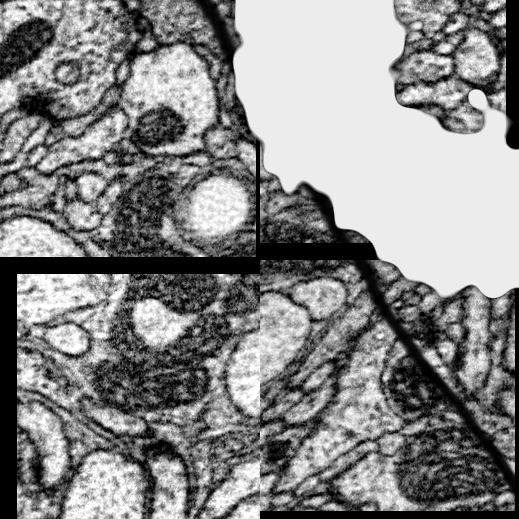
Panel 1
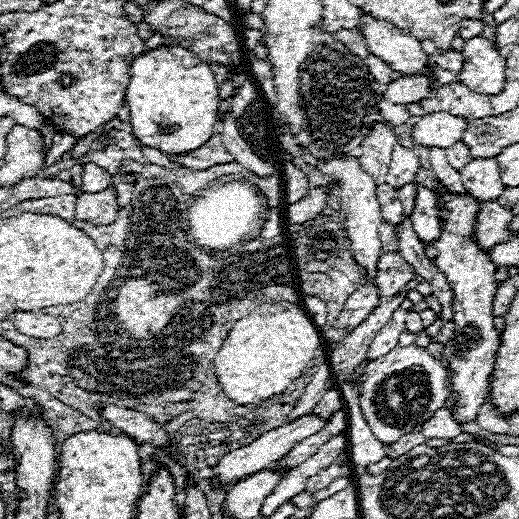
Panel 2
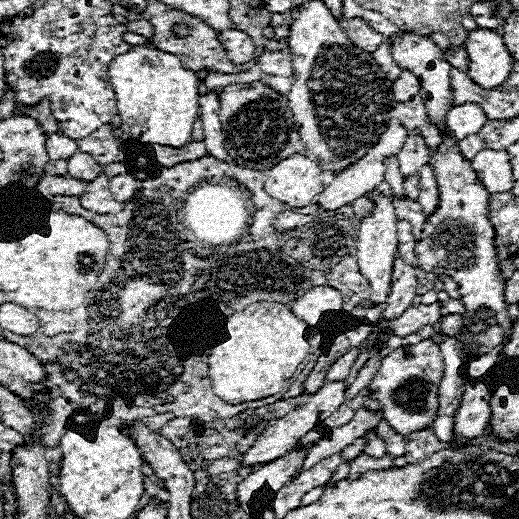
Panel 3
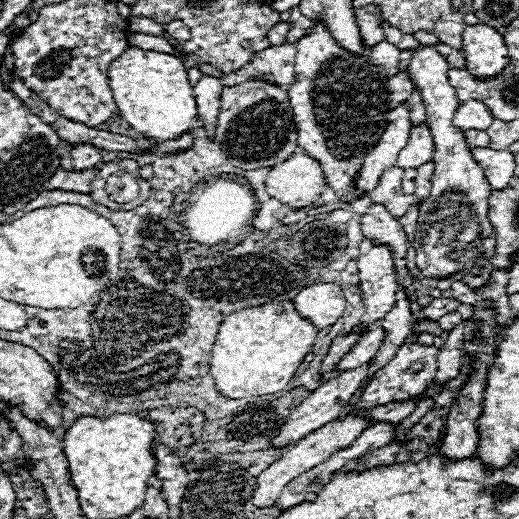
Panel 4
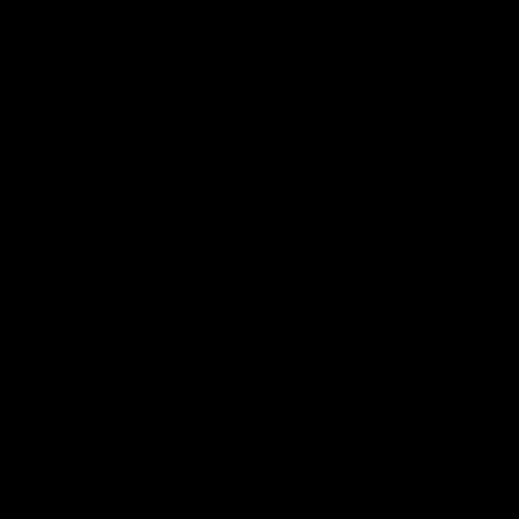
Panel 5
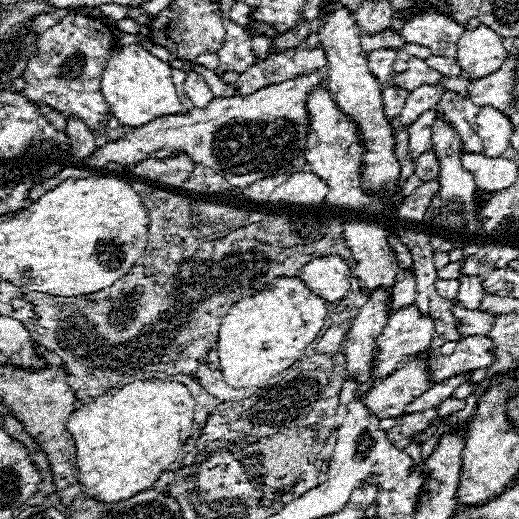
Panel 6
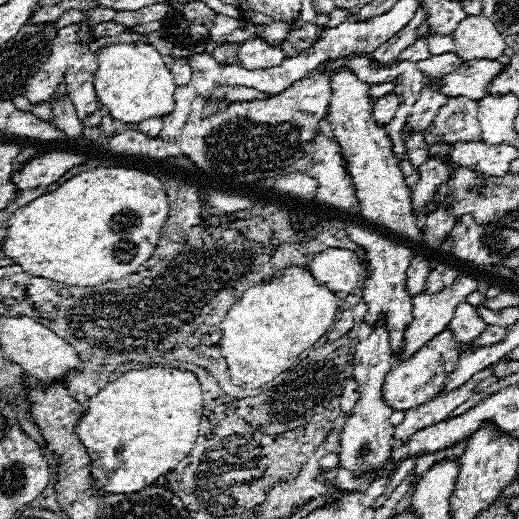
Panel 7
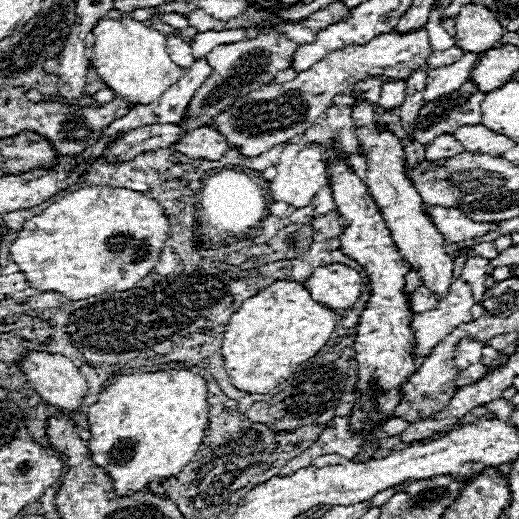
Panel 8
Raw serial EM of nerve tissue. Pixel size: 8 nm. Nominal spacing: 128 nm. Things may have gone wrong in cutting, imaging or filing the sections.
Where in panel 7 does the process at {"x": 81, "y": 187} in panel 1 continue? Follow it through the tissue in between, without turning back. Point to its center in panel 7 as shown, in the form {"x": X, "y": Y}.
{"x": 65, "y": 117}

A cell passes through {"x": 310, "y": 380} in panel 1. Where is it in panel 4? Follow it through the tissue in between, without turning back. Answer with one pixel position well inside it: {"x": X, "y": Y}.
{"x": 361, "y": 354}

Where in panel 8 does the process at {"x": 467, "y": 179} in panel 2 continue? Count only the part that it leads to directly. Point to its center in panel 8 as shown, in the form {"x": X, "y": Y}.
{"x": 477, "y": 140}

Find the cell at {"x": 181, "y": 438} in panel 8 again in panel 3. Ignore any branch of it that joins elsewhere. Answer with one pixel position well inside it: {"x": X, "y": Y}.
{"x": 101, "y": 472}

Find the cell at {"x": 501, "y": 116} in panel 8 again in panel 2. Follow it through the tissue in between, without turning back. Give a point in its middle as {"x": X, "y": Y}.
{"x": 441, "y": 130}

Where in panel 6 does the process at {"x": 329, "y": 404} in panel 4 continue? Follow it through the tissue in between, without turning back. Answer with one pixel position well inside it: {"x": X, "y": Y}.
{"x": 406, "y": 332}

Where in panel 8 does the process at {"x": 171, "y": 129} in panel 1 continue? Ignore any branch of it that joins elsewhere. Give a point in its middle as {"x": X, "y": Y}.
{"x": 132, "y": 60}

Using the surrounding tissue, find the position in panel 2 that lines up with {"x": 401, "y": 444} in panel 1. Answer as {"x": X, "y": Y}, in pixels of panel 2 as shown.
{"x": 379, "y": 465}

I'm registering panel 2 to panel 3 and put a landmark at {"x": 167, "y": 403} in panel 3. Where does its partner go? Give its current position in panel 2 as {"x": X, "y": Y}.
{"x": 176, "y": 401}

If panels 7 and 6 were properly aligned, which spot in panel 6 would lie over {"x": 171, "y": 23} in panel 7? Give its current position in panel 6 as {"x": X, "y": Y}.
{"x": 173, "y": 28}

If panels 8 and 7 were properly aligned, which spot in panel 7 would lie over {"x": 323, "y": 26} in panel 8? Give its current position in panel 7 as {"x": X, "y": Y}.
{"x": 316, "y": 47}

